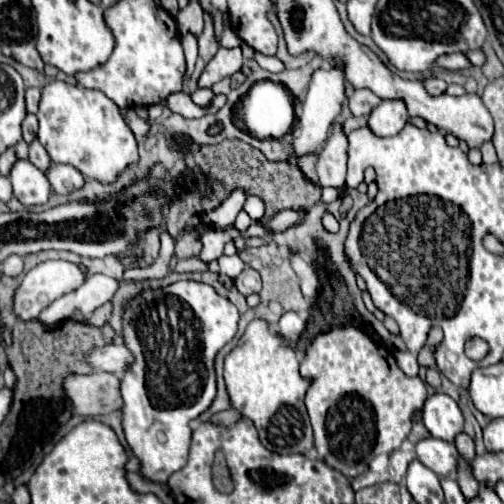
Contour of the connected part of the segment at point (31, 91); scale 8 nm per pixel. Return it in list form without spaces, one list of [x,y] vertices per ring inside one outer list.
[[[26,88],[26,110],[36,114],[40,102],[40,90],[38,88]]]

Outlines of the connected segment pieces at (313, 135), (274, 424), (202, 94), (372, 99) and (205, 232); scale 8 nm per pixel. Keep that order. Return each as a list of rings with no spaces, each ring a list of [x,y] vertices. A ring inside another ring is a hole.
[[[338,68],[332,70],[316,70],[312,74],[306,100],[302,104],[300,116],[298,116],[298,128],[294,130],[294,150],[296,154],[308,154],[314,152],[322,142],[328,138],[330,126],[334,118],[340,114],[340,104],[344,100],[344,76]]]
[[[252,320],[238,344],[224,358],[224,382],[232,408],[252,420],[260,442],[276,454],[308,454],[314,448],[312,426],[304,406],[308,382],[298,372],[294,348],[272,334],[264,320]]]
[[[198,88],[194,94],[192,94],[192,100],[202,106],[202,108],[208,108],[214,100],[214,92],[210,88]]]
[[[366,88],[356,90],[354,96],[350,98],[350,110],[354,116],[368,116],[376,104],[380,104],[382,98],[378,98],[374,92],[368,92]]]
[[[194,216],[194,218],[188,222],[188,226],[190,226],[192,230],[200,230],[198,240],[202,242],[202,250],[200,250],[198,258],[200,258],[202,262],[206,262],[206,264],[212,262],[212,260],[218,260],[218,258],[224,254],[224,244],[226,244],[228,240],[240,236],[240,232],[238,232],[236,228],[232,228],[230,232],[218,232],[218,230],[214,230],[214,228],[208,228],[208,226],[202,224],[202,218],[200,218],[200,216]]]

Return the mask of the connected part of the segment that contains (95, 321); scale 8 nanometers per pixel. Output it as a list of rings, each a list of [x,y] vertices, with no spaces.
[[[106,302],[104,306],[100,306],[100,308],[96,308],[96,310],[92,312],[90,324],[92,324],[92,326],[104,326],[104,324],[110,320],[110,316],[112,316],[112,302]]]

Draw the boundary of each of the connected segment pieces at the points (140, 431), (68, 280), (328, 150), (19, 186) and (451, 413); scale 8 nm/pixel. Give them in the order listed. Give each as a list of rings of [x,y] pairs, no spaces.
[[[182,280],[182,282],[176,282],[168,288],[158,288],[158,290],[144,290],[140,296],[136,296],[134,300],[130,300],[126,304],[126,312],[124,312],[124,342],[126,346],[132,350],[134,354],[134,364],[130,366],[130,370],[120,378],[120,390],[122,390],[122,398],[124,398],[124,418],[122,418],[122,424],[124,424],[124,434],[126,434],[126,442],[132,450],[132,454],[138,458],[140,462],[140,474],[148,480],[148,482],[158,482],[158,484],[166,484],[170,474],[172,472],[178,472],[186,460],[188,460],[188,446],[190,446],[190,426],[188,422],[192,418],[196,418],[200,412],[204,412],[212,400],[214,400],[214,394],[216,394],[216,376],[214,376],[214,356],[216,352],[228,344],[234,334],[236,334],[236,328],[238,328],[238,310],[236,306],[228,300],[228,298],[222,298],[220,294],[214,292],[214,288],[206,286],[206,284],[198,284],[198,282],[192,282],[192,280]]]
[[[48,260],[32,268],[14,296],[16,314],[24,320],[34,320],[54,300],[80,288],[86,274],[78,264],[66,260]]]
[[[336,124],[332,128],[332,136],[328,138],[324,150],[320,152],[318,164],[316,164],[316,172],[318,172],[318,180],[320,186],[332,186],[332,188],[342,188],[344,186],[344,178],[346,178],[346,148],[348,148],[348,140],[342,132],[342,126]]]
[[[18,160],[10,170],[10,182],[14,188],[14,196],[26,206],[38,206],[48,200],[50,184],[38,168],[32,168],[30,160]]]
[[[432,394],[424,404],[424,426],[434,438],[454,442],[464,432],[464,416],[450,396]]]

